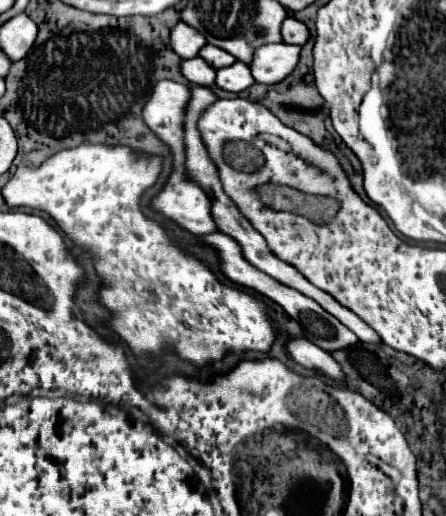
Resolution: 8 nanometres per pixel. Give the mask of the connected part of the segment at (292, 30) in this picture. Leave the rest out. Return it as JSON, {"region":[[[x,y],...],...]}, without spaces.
{"region":[[[288,16],[282,22],[282,42],[302,46],[306,40],[308,40],[308,28],[302,22],[298,22],[296,18]]]}

